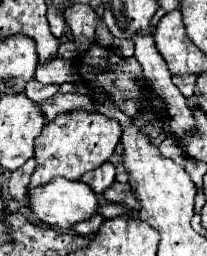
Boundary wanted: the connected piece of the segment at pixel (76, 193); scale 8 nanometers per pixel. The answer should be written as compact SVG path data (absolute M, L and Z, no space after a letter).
M61 176L53 178L51 182L47 182L43 186L29 190L27 196L29 196L29 210L39 218L39 222L49 224L49 226L57 226L61 230L69 230L73 224L83 222L85 218L91 218L91 214L95 214L99 208L97 196L93 194L93 190L89 190L89 186L85 186L79 180L71 182Z

